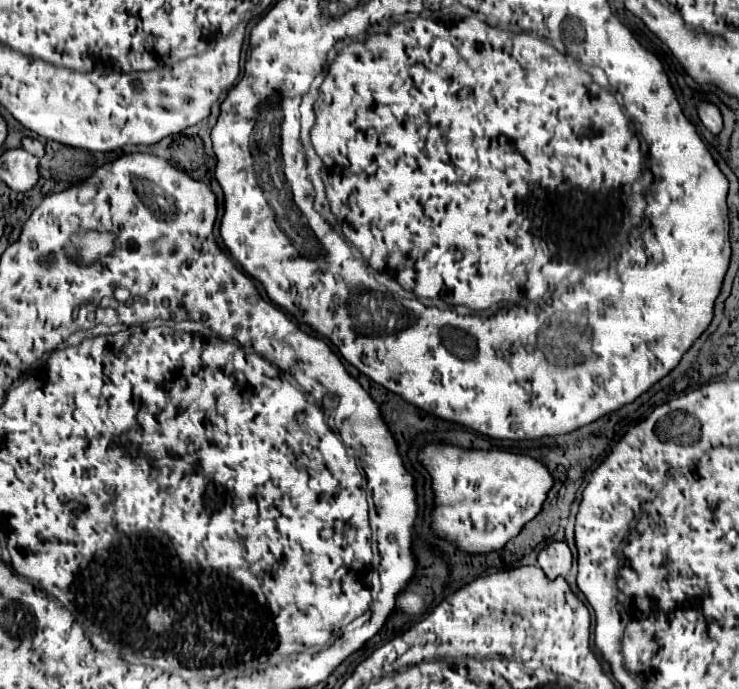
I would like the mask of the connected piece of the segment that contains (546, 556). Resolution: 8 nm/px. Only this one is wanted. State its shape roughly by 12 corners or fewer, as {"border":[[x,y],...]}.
{"border":[[553,541],[537,563],[547,579],[565,577],[571,569],[567,543]]}

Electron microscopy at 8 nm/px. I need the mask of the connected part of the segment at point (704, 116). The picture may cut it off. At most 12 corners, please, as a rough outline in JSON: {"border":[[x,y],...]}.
{"border":[[711,103],[699,105],[703,125],[719,135],[723,129],[721,113]]}

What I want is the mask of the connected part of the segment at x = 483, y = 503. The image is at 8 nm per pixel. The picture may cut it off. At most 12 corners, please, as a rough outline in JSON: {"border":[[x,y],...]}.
{"border":[[427,443],[431,531],[501,551],[553,487],[531,455]]}

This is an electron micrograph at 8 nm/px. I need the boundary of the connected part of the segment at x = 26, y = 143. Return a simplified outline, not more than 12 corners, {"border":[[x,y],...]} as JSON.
{"border":[[23,137],[23,147],[35,157],[43,157],[45,149],[37,139]]}

